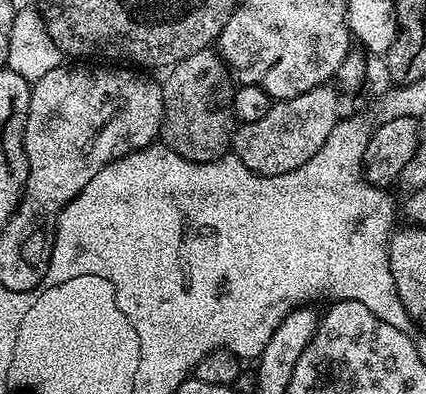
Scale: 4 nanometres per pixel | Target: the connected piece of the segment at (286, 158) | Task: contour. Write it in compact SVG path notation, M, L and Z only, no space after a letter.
M324 84L309 92L301 92L301 96L272 101L269 112L261 116L261 120L236 125L230 144L234 157L240 158L253 172L265 176L301 168L301 164L308 162L325 140L329 140L329 132L333 132L341 117L339 94L333 87Z

